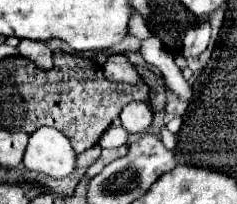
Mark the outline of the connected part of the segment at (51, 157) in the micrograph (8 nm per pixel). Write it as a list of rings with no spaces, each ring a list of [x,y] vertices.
[[[41,127],[29,137],[23,165],[53,179],[63,179],[75,169],[75,151],[61,131]]]

